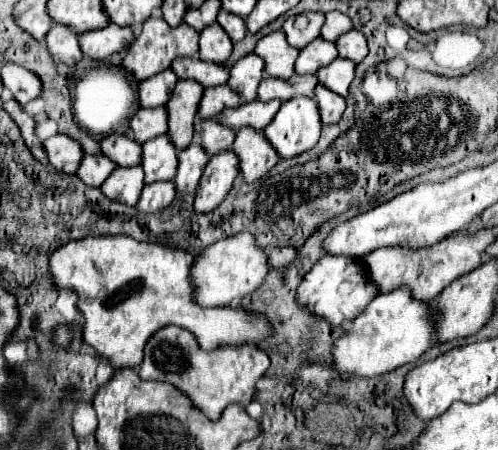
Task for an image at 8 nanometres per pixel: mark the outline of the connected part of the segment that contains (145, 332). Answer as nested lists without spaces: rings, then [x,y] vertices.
[[[88,235],[84,239],[70,241],[56,249],[50,259],[50,273],[58,289],[68,287],[80,295],[78,309],[84,315],[84,341],[96,349],[100,357],[112,361],[116,369],[136,367],[142,363],[144,345],[162,327],[178,325],[192,333],[200,341],[204,351],[214,351],[218,347],[236,347],[240,343],[260,343],[272,337],[272,323],[262,313],[248,313],[242,307],[202,307],[196,303],[196,287],[192,283],[192,265],[196,257],[180,247],[170,247],[162,243],[136,241],[128,235]]]

